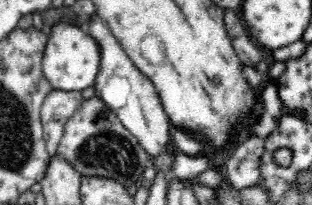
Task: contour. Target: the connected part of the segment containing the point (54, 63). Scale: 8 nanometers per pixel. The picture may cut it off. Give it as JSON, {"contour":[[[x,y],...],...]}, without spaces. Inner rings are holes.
{"contour":[[[59,24],[48,34],[46,49],[41,59],[41,71],[49,80],[51,89],[61,91],[83,91],[93,86],[99,71],[99,45],[93,36],[80,25]]]}

